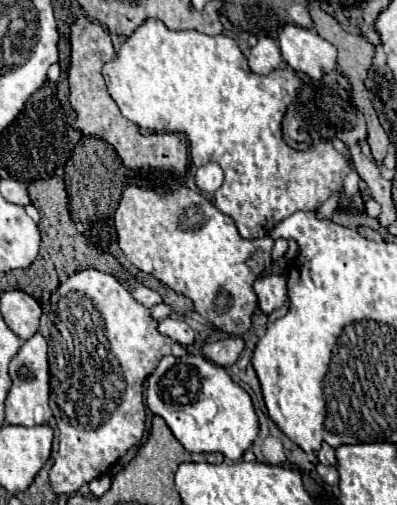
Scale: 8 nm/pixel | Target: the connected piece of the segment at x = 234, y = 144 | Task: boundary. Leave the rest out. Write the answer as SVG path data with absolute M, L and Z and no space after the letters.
M145 20L125 42L113 60L103 64L103 78L109 96L121 114L139 128L151 132L179 132L189 138L189 154L195 166L217 162L225 172L223 186L215 192L215 206L233 218L239 234L247 240L269 236L273 226L297 210L315 210L335 190L343 188L343 178L351 166L329 140L319 140L305 150L287 146L281 122L291 104L295 104L301 80L293 70L273 70L267 76L253 74L237 42L229 36L207 36L197 30L173 32L161 20Z

